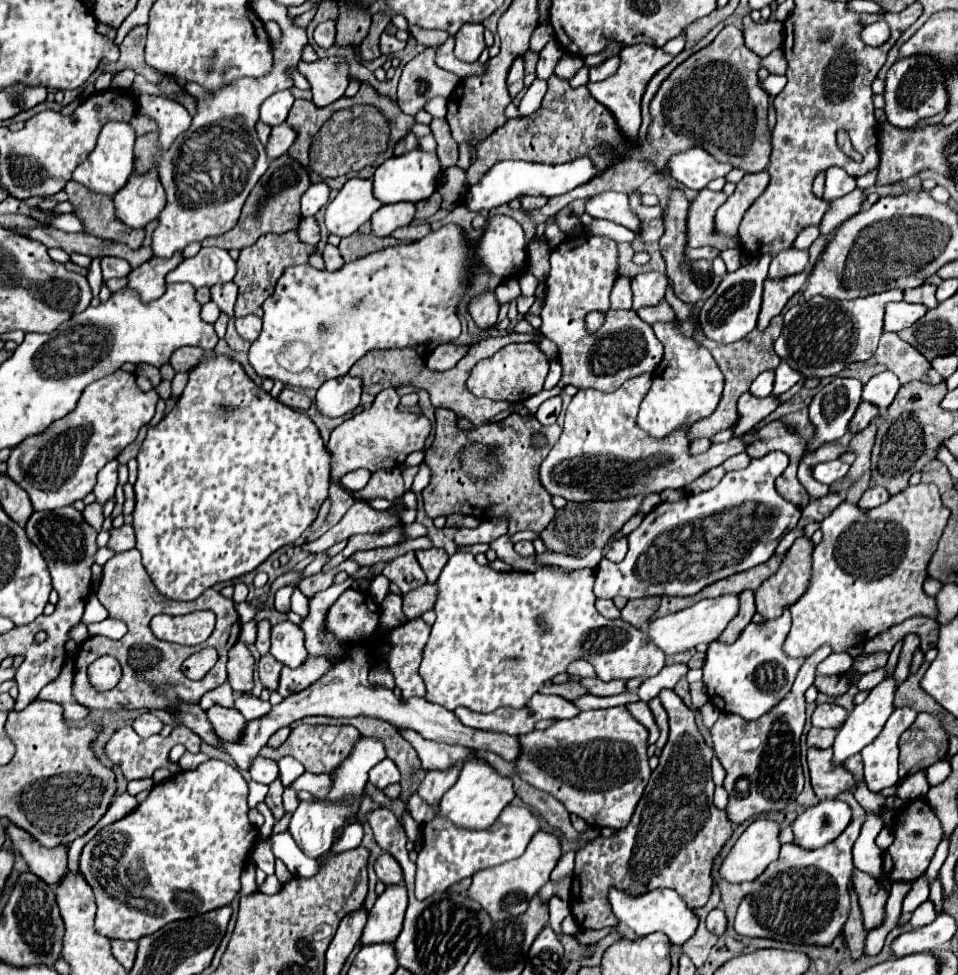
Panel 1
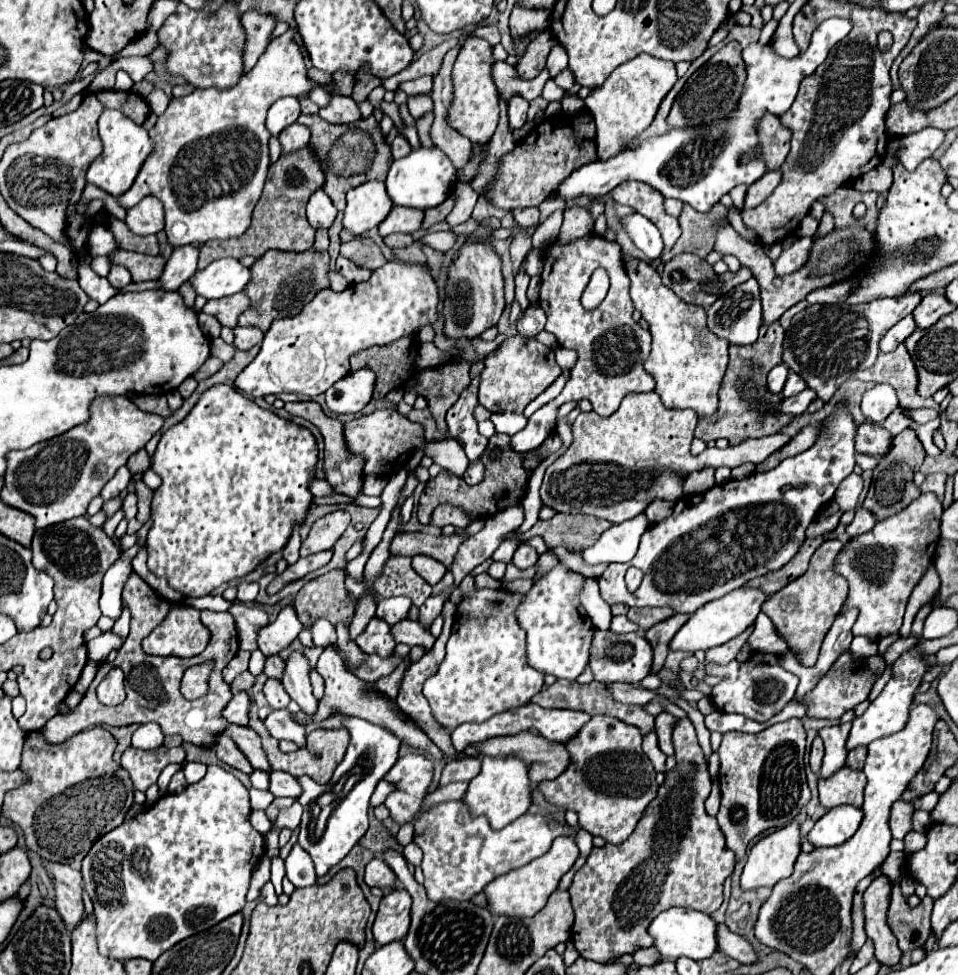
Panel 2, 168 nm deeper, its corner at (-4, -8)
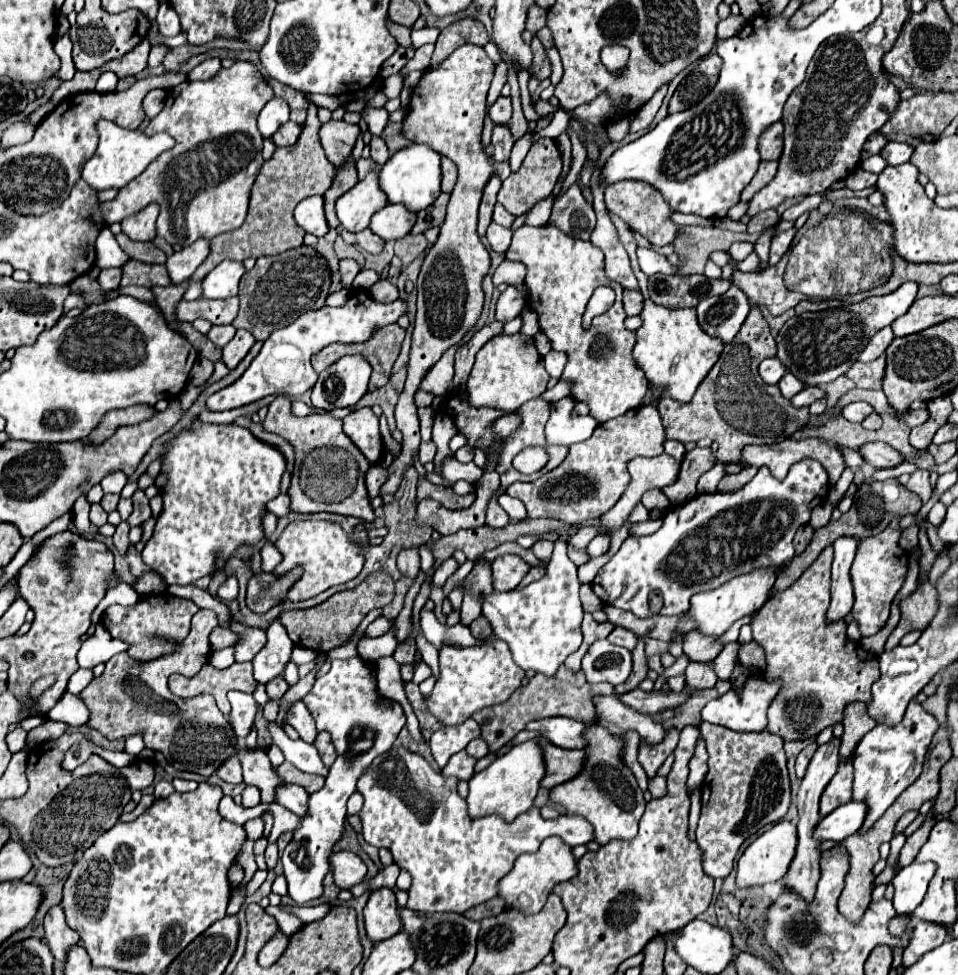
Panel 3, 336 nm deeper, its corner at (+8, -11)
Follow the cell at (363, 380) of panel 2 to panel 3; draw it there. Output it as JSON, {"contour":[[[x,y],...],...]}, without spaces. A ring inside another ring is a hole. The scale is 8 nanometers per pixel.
{"contour":[[[344,356],[324,372],[312,388],[312,404],[318,410],[352,408],[368,390],[370,364],[362,356]]]}

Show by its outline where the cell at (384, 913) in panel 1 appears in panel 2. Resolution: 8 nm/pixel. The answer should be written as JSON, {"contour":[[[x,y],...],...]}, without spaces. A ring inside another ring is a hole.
{"contour":[[[392,889],[388,895],[382,897],[372,927],[376,945],[386,945],[390,941],[404,939],[410,925],[410,907],[412,897],[406,889]]]}

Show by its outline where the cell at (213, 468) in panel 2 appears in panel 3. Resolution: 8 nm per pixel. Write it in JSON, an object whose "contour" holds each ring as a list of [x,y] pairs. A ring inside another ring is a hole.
{"contour":[[[194,418],[186,430],[164,446],[160,462],[162,474],[168,478],[162,488],[164,506],[156,518],[152,538],[142,550],[142,560],[156,570],[168,586],[190,586],[196,580],[210,576],[216,570],[216,562],[228,560],[242,544],[256,546],[264,538],[262,518],[268,512],[266,504],[280,494],[280,480],[286,472],[286,458],[276,446],[262,442],[244,426],[206,424]]]}

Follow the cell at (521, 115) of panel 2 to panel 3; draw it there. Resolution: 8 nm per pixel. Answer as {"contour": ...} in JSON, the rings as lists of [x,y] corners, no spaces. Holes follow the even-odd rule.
{"contour":[[[496,124],[494,132],[492,132],[492,154],[496,158],[496,162],[502,162],[510,156],[510,150],[514,146],[514,138],[510,132],[508,124]]]}

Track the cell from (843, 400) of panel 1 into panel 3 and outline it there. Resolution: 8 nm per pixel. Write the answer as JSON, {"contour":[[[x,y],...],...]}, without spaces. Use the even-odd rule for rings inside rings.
{"contour":[[[804,458],[790,466],[788,476],[778,480],[770,474],[768,468],[760,468],[758,474],[740,490],[736,492],[714,492],[714,494],[698,494],[696,498],[672,506],[664,514],[664,524],[650,536],[628,536],[620,550],[604,564],[596,578],[592,580],[594,594],[604,602],[612,604],[614,608],[632,610],[636,616],[646,618],[650,616],[648,598],[652,592],[660,592],[664,606],[660,612],[664,616],[678,616],[688,610],[690,598],[698,592],[708,592],[724,582],[748,574],[758,568],[778,568],[794,558],[792,538],[796,530],[810,520],[810,512],[814,506],[826,500],[828,488],[828,472],[826,468],[812,458]]]}

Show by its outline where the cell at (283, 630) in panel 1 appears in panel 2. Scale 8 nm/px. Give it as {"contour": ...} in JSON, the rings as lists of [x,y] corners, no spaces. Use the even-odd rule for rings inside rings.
{"contour":[[[292,653],[292,657],[286,663],[282,685],[290,695],[290,699],[296,701],[306,715],[314,715],[318,707],[318,699],[312,695],[308,673],[310,673],[308,659],[302,653]]]}

